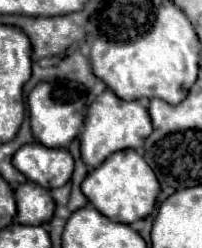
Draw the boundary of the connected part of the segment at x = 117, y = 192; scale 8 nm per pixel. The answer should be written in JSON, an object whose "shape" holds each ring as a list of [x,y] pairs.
{"shape":[[[121,150],[111,154],[99,168],[91,170],[81,184],[81,190],[103,216],[111,218],[113,222],[131,224],[135,220],[147,218],[153,212],[155,200],[159,196],[159,182],[143,156],[139,156],[135,150]]]}

